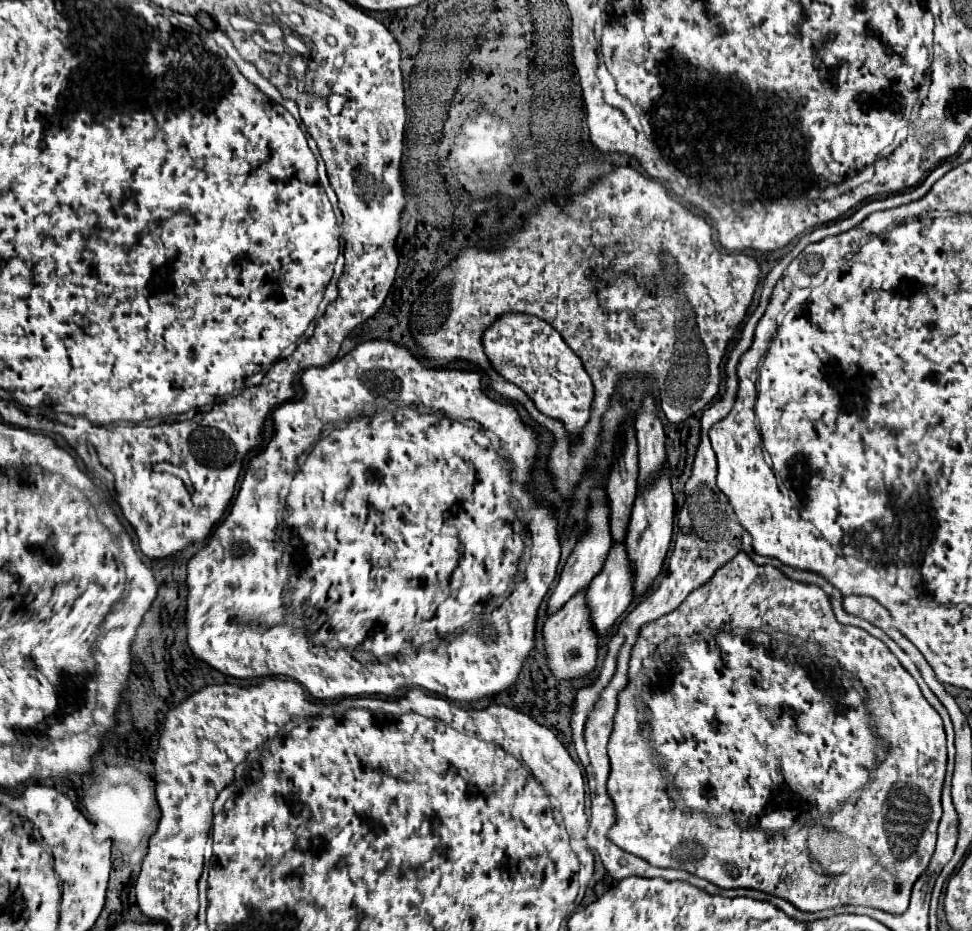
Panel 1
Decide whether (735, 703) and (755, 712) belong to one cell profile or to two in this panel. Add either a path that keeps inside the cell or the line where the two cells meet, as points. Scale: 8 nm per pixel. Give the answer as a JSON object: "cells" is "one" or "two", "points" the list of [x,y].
{"cells":"one","points":[[747,708]]}

